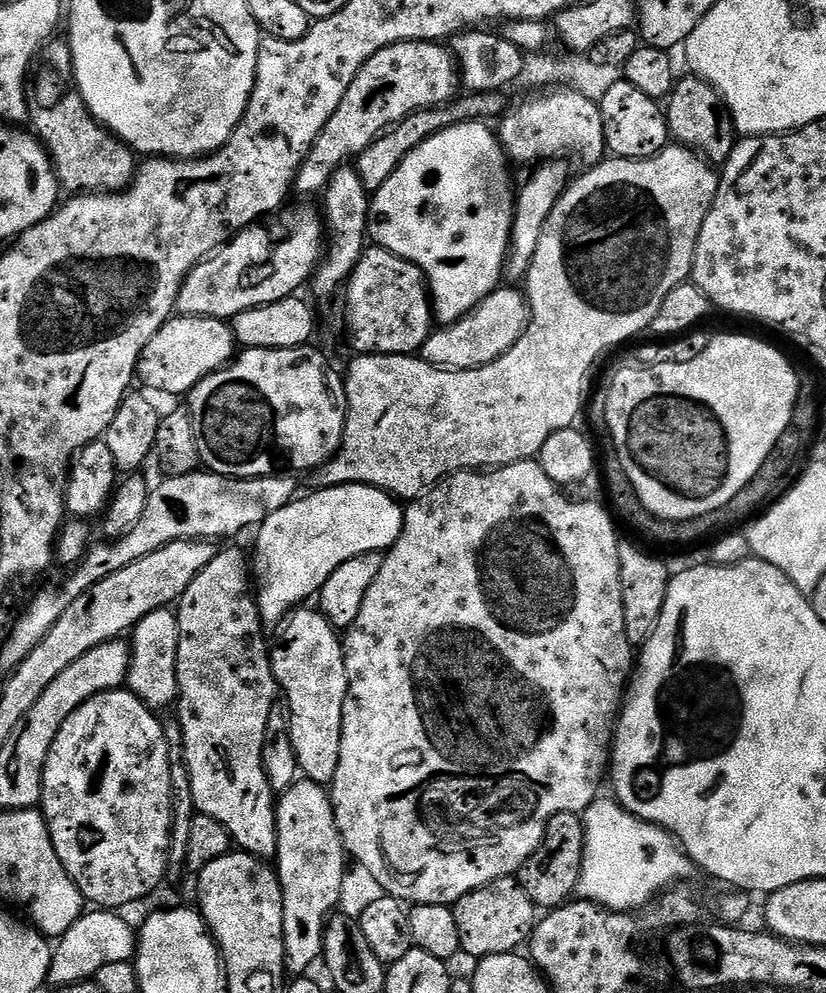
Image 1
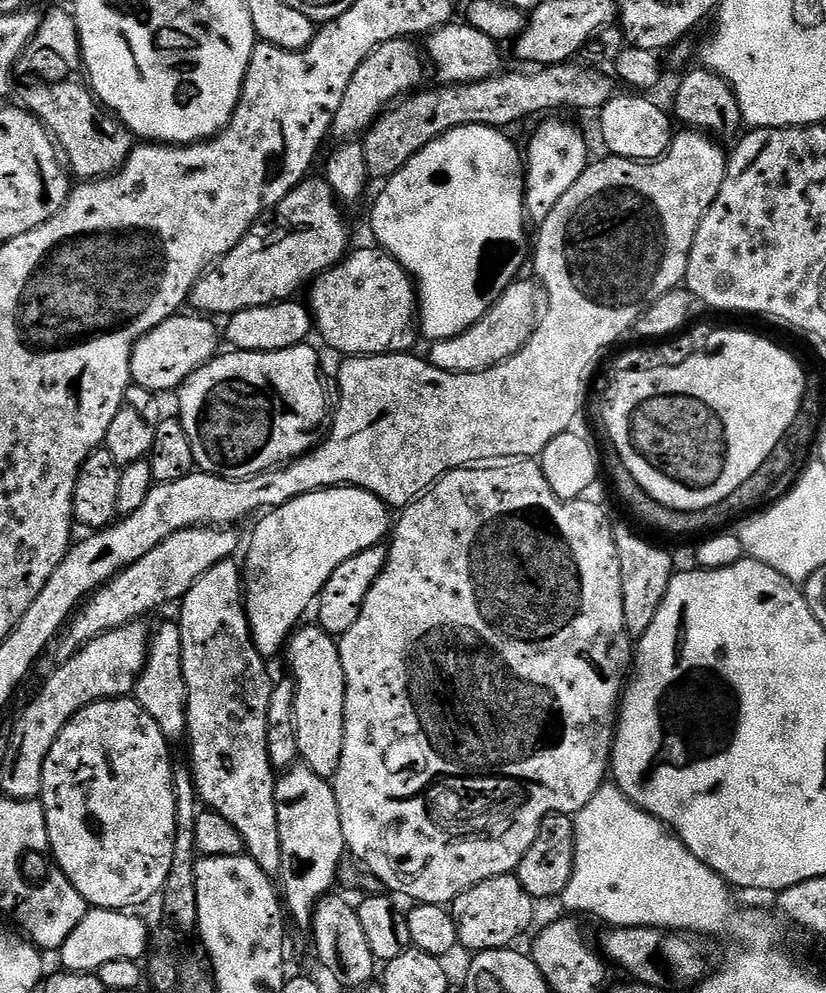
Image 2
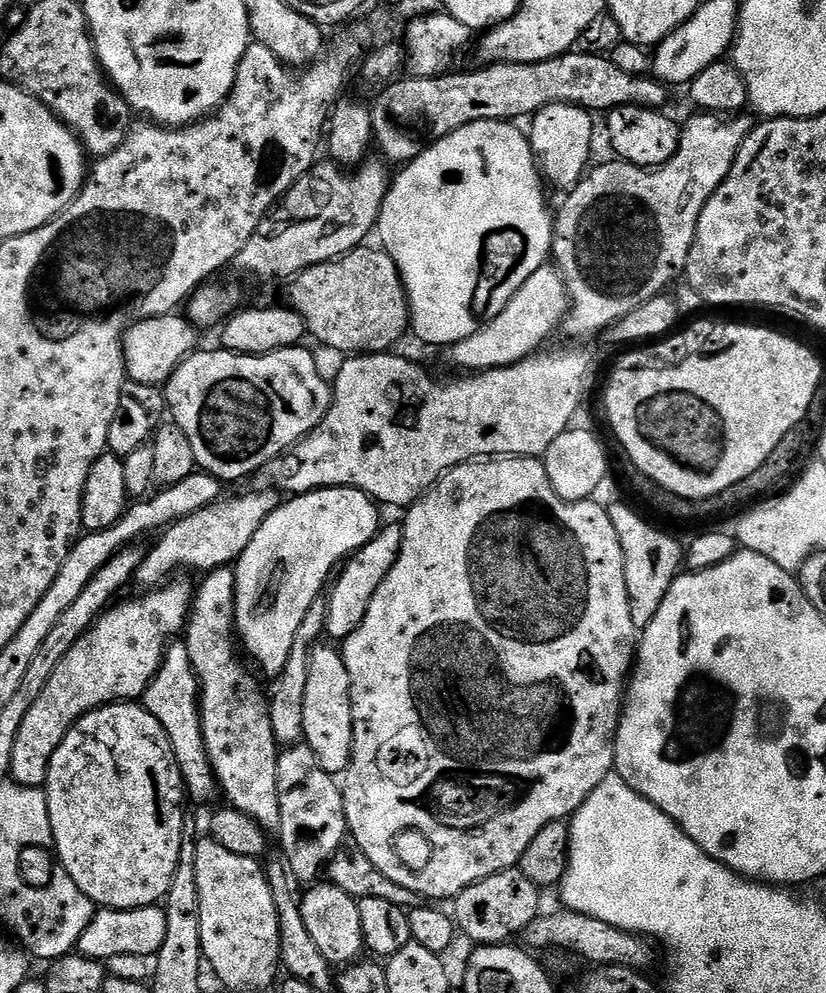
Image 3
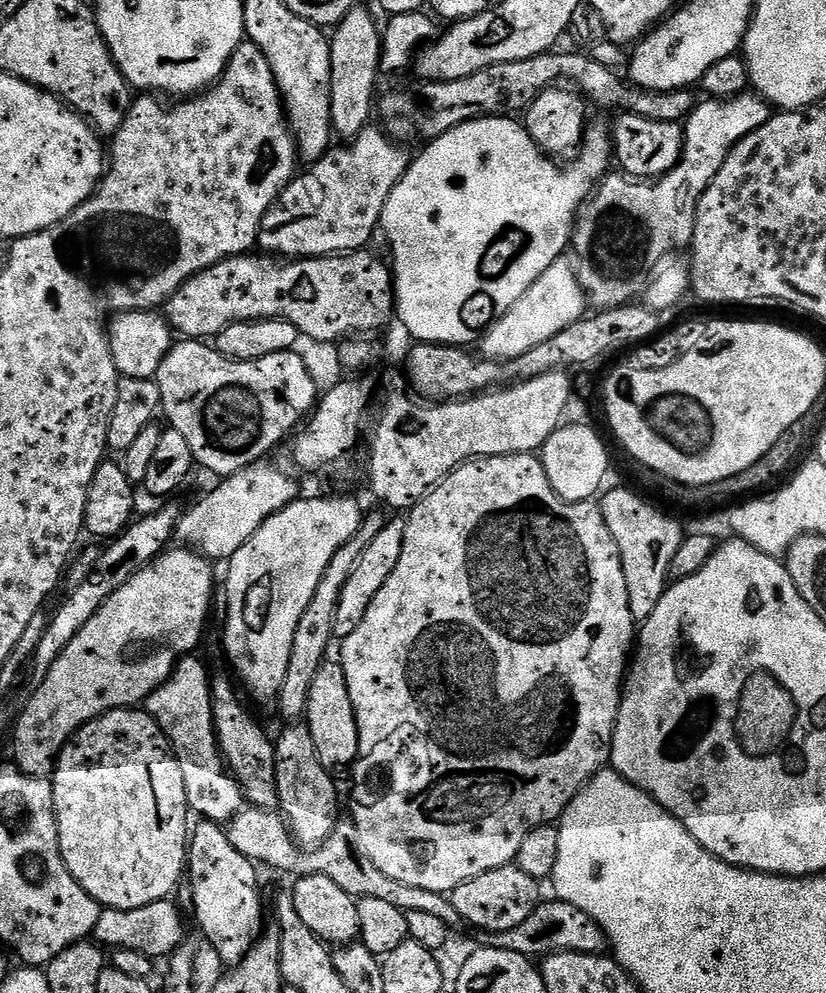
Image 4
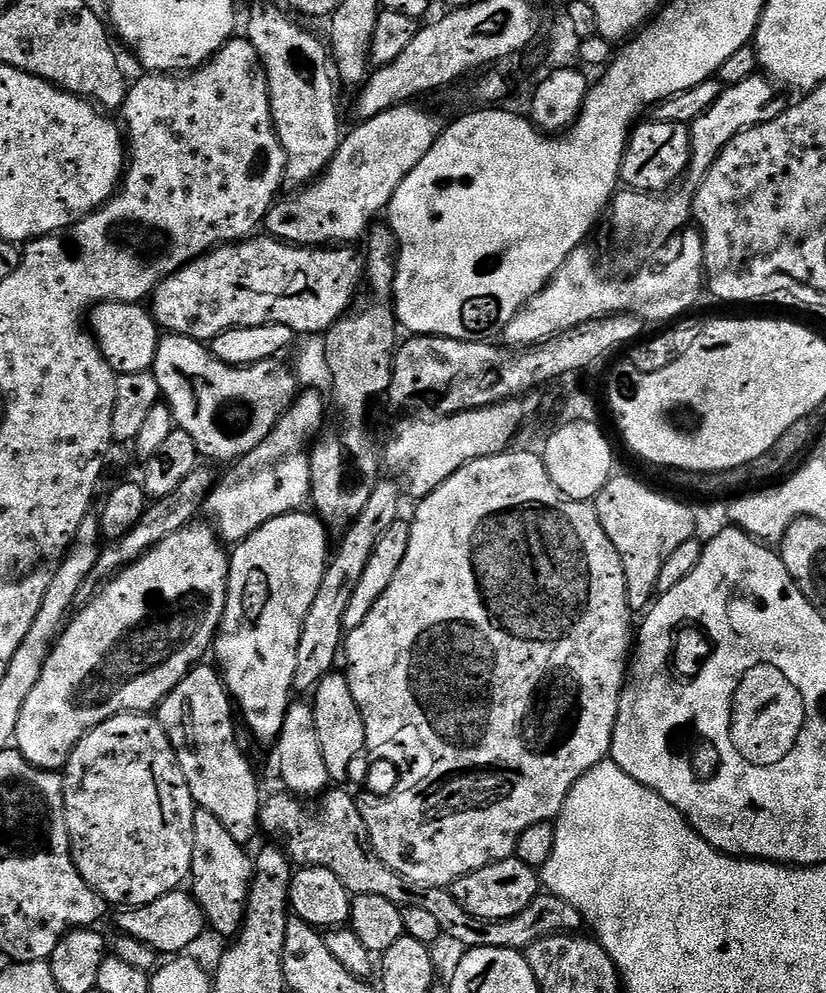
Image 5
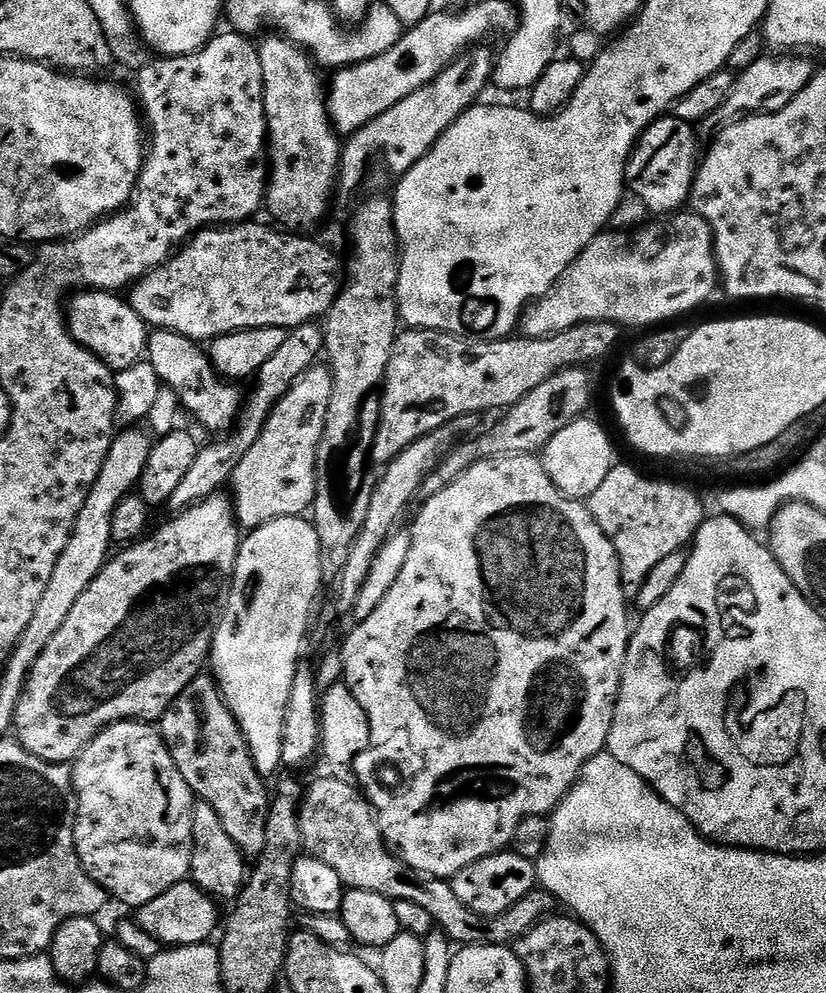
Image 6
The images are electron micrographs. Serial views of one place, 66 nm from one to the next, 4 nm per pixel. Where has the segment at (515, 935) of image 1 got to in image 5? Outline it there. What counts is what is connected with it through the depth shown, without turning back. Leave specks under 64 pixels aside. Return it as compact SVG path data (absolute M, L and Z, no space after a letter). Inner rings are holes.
M507 856L505 860L494 862L490 866L482 866L482 870L474 870L462 878L458 878L450 885L454 902L466 914L474 914L474 918L483 920L509 920L515 916L522 916L526 906L534 902L534 898L541 895L542 876L537 869L526 866L515 856Z

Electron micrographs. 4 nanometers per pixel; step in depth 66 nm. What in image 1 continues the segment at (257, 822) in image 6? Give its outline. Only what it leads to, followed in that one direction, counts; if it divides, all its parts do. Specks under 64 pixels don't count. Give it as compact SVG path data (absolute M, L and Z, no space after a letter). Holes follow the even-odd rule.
M171 607L159 608L142 618L131 629L130 659L127 691L133 692L143 704L153 710L168 708L177 703L180 687L176 681L176 651L178 650L178 622Z

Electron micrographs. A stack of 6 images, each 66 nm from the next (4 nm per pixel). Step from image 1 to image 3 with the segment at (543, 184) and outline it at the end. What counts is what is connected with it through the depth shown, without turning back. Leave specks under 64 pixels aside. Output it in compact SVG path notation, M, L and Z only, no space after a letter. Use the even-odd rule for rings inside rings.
M551 104L531 117L532 129L527 129L526 135L549 189L571 190L584 179L592 156L592 120L593 113L573 104Z

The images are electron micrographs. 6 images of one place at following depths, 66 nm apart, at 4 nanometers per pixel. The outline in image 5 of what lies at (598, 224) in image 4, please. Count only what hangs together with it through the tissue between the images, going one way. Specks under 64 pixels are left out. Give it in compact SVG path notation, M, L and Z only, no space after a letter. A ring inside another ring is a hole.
M757 74L737 84L729 84L724 93L714 102L714 106L690 125L692 133L692 157L688 163L686 179L669 188L667 192L617 191L606 209L608 232L612 235L612 256L616 260L625 260L632 270L651 261L660 249L678 232L689 227L693 219L692 198L696 195L696 185L703 182L710 166L722 154L722 150L735 136L747 128L762 122L774 122L790 106L789 101L780 97L781 89L763 74Z

